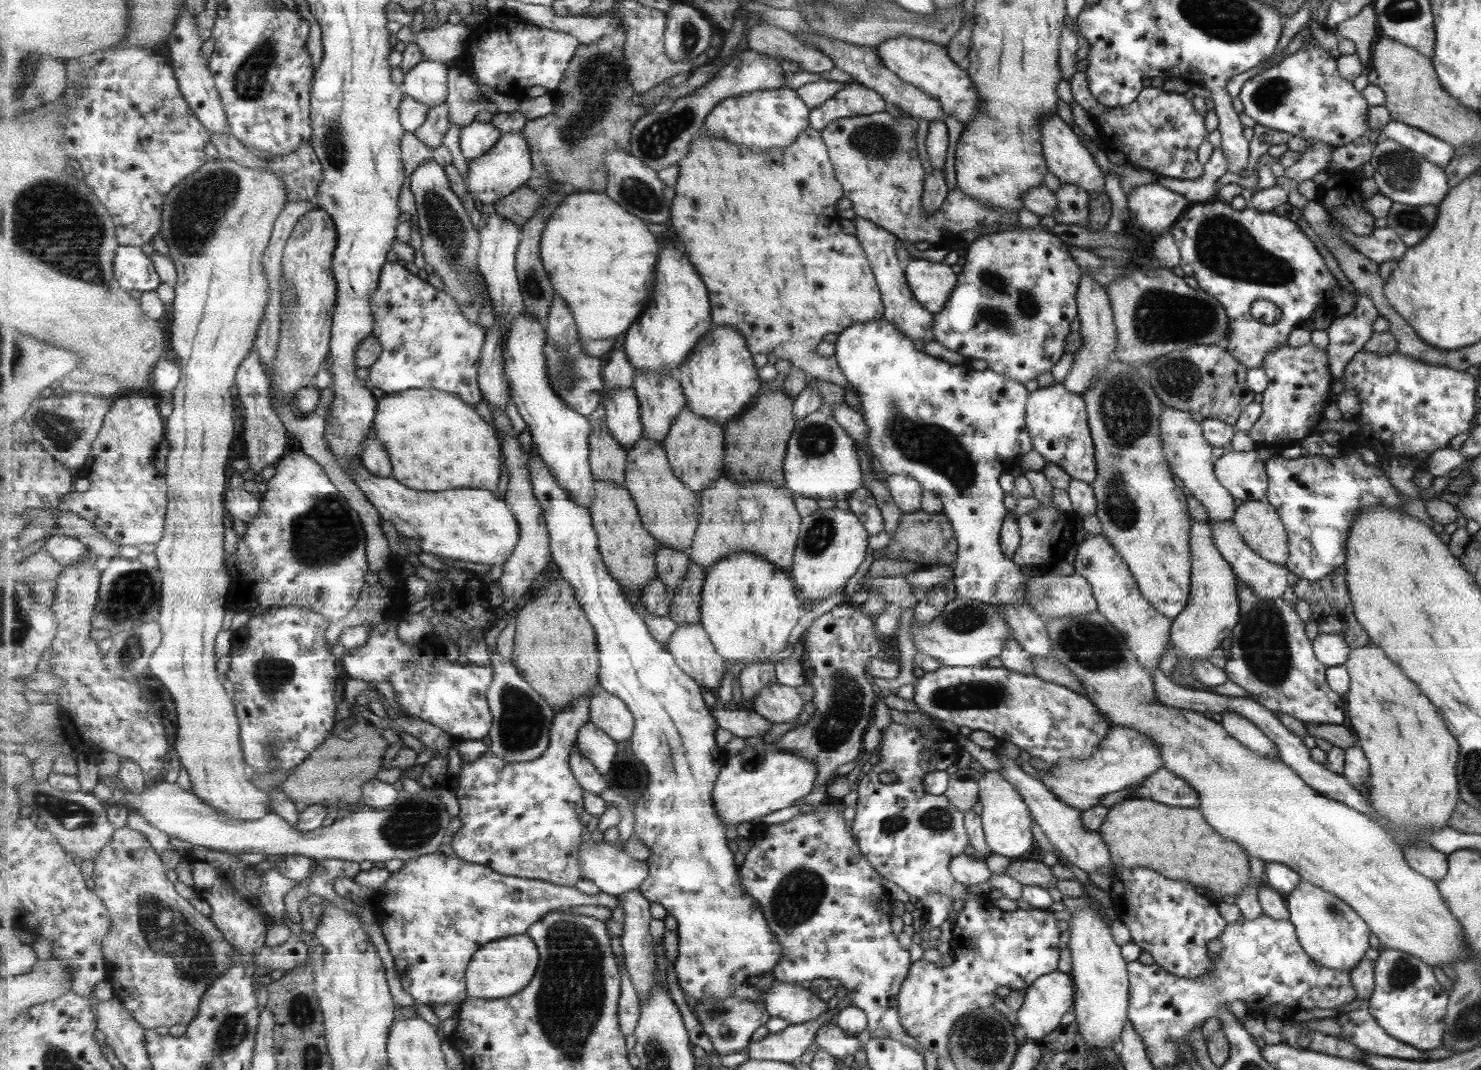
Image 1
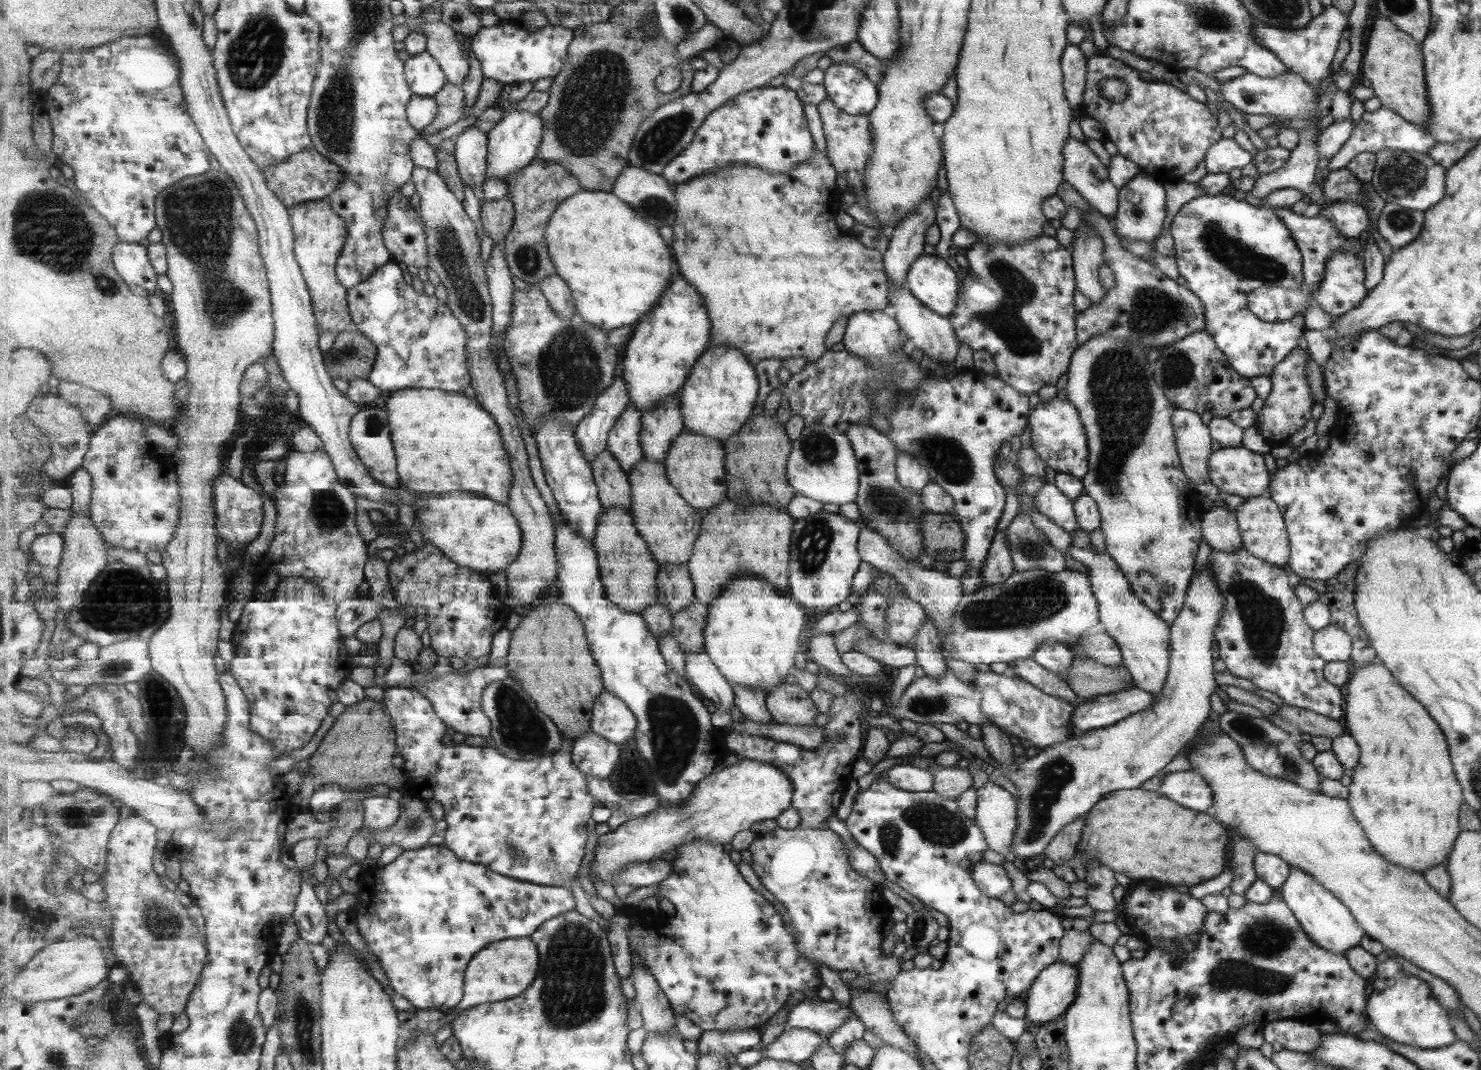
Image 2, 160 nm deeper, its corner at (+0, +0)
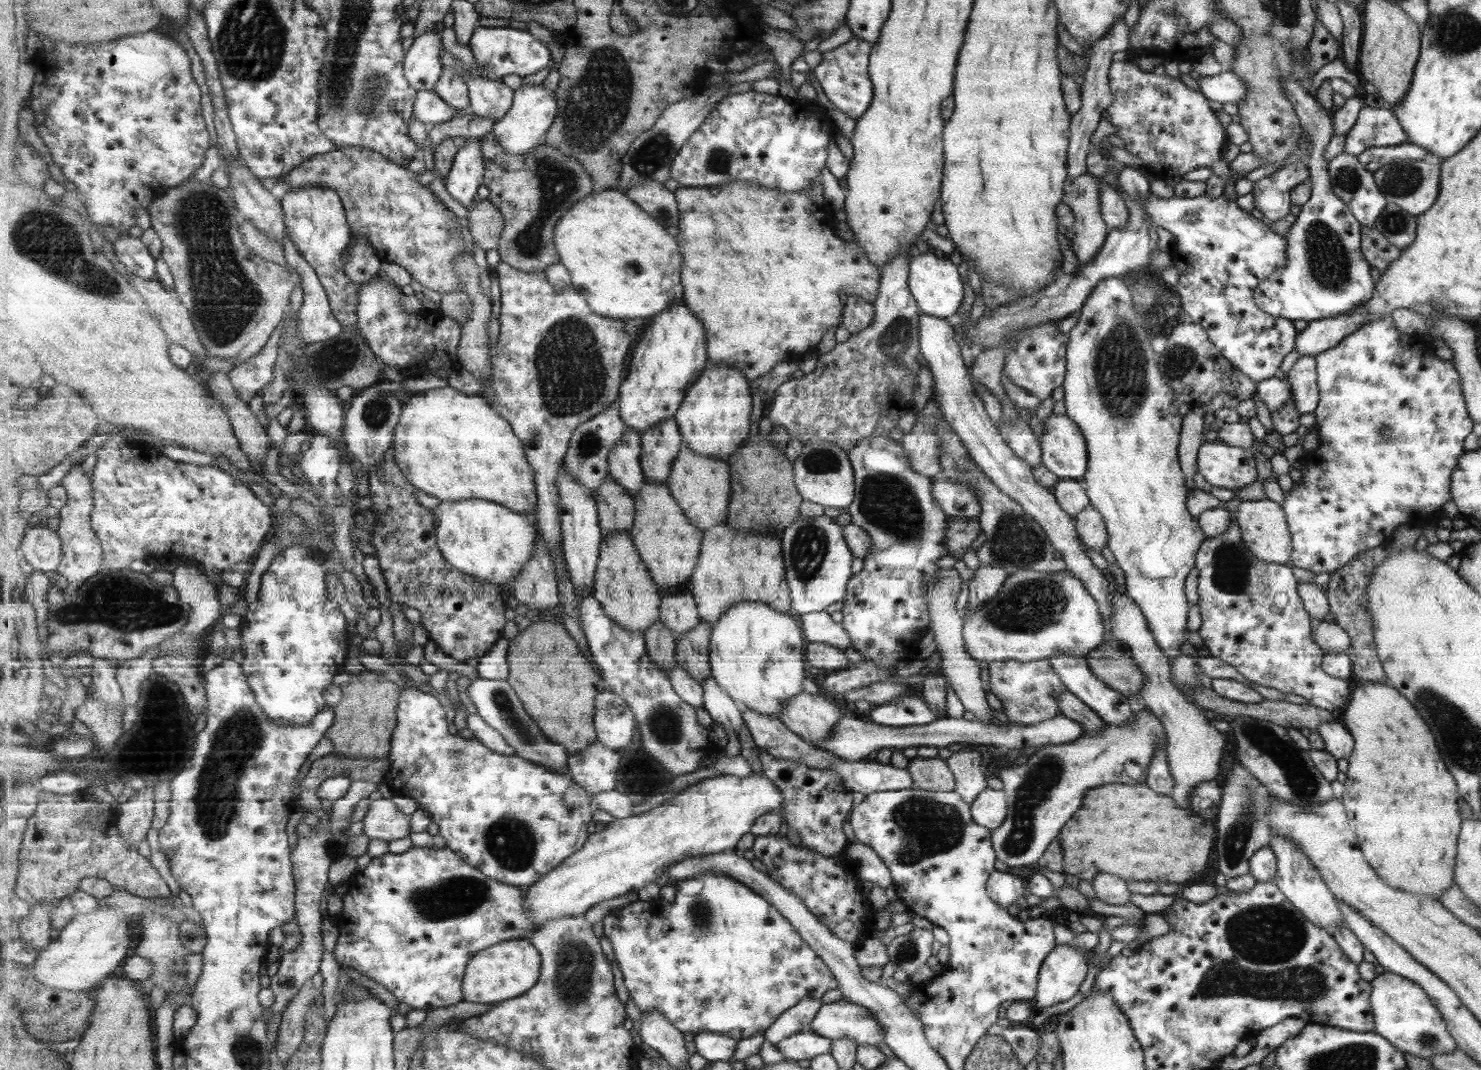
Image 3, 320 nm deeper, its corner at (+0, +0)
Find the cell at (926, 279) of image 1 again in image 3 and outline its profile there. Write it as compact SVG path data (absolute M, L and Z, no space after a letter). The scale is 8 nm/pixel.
M918 254L911 256L909 260L908 284L910 293L917 301L921 314L938 317L939 319L951 319L951 314L959 308L963 288L961 278L957 274L957 268L949 262L949 258L937 258L933 254Z

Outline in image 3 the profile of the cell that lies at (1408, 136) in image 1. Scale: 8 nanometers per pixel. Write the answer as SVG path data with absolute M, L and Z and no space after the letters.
M1364 105L1358 119L1346 132L1343 151L1357 156L1369 147L1393 146L1405 141L1406 134L1389 106L1371 108Z

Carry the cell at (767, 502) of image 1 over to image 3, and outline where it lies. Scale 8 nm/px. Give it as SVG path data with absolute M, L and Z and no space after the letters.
M723 524L705 531L701 558L689 584L692 593L695 595L702 622L708 622L712 628L717 626L719 619L729 608L741 602L754 602L757 600L758 602L770 604L779 612L794 614L781 532L777 533L772 527L768 528L766 532L752 532L751 530L742 532L742 530L734 530L730 525Z

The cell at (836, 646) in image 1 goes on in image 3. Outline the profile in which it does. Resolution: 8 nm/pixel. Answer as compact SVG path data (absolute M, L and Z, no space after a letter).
M758 748L758 753L764 768L764 776L770 778L779 786L783 793L782 816L787 827L793 828L800 835L801 842L813 852L827 858L844 859L842 854L845 844L843 836L843 822L847 820L851 809L851 796L841 777L830 770L811 768L798 760L775 758L769 752Z

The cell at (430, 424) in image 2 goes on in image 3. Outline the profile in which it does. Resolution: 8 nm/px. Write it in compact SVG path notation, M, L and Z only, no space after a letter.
M439 387L421 391L403 405L402 419L395 431L395 458L403 474L418 490L447 500L483 499L506 505L523 515L538 505L535 471L527 460L523 441L516 435L506 417L499 416L481 394L467 395L457 388Z

